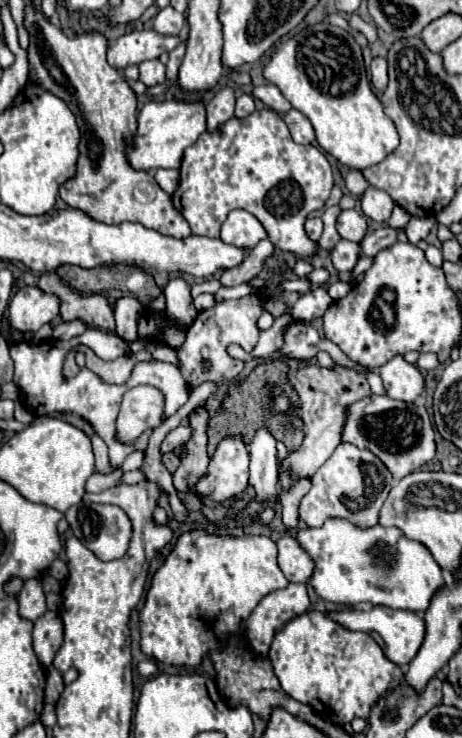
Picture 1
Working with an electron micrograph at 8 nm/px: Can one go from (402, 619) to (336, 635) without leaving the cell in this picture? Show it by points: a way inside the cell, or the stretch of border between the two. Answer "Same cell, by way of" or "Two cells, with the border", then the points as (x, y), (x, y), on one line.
Two cells, with the border (329, 613), (330, 618), (344, 626), (344, 628), (369, 634), (380, 645), (388, 660), (405, 668)

